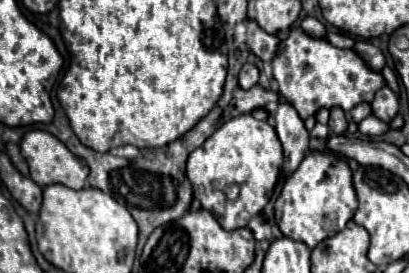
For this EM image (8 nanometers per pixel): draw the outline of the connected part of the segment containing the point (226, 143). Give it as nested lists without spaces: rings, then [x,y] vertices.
[[[241,114],[225,122],[221,128],[217,128],[203,146],[193,150],[187,160],[187,178],[193,184],[193,194],[199,198],[201,206],[213,216],[217,216],[219,224],[225,230],[237,230],[249,224],[253,216],[257,216],[265,204],[269,202],[269,196],[273,194],[273,188],[277,184],[279,172],[283,166],[283,148],[277,138],[275,128],[267,120],[255,120],[251,114]]]

